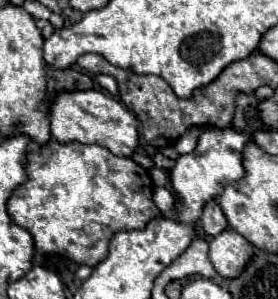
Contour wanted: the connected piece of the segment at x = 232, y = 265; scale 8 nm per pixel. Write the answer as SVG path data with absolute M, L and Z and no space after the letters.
M226 229L210 241L210 261L218 275L234 279L242 273L246 263L252 257L254 247L236 231Z

